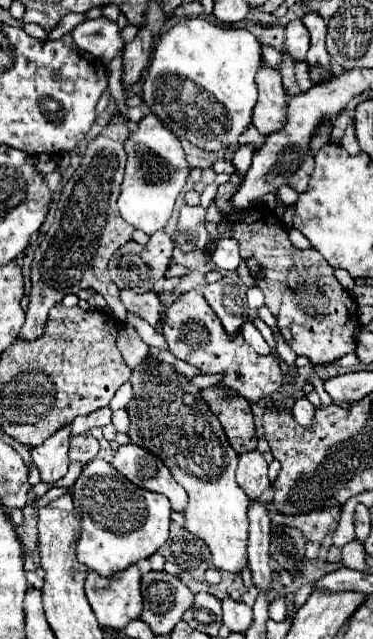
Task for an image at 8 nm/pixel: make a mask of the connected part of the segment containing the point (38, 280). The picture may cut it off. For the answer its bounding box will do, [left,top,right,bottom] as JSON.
[18,115,132,341]

